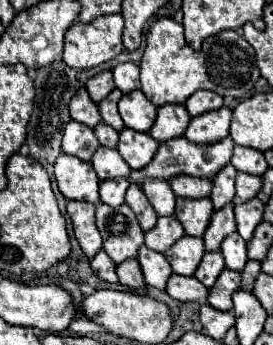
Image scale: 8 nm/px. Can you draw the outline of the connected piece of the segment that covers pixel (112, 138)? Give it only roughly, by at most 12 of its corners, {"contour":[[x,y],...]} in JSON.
{"contour":[[98,123],[94,127],[100,145],[116,149],[118,131]]}

